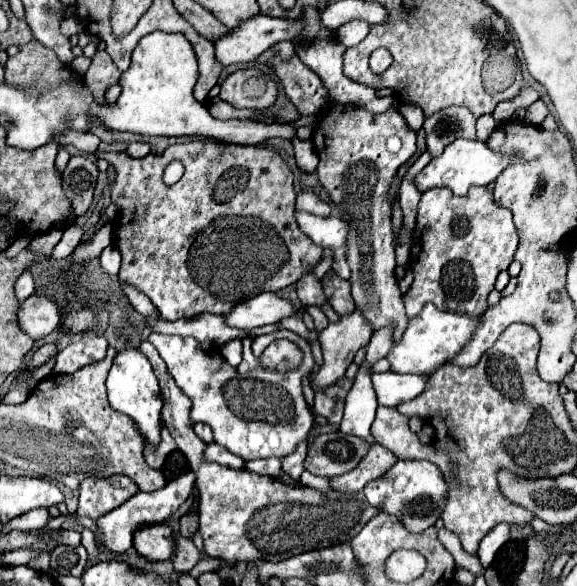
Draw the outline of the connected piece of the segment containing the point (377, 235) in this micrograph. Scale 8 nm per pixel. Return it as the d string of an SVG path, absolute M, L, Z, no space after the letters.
M332 104L326 116L320 112L318 118L312 136L314 148L320 156L316 168L318 180L338 206L340 218L350 228L346 242L346 260L352 270L350 294L356 308L372 324L374 332L392 324L396 330L392 340L396 344L408 328L408 316L404 314L402 292L398 290L398 280L394 276L396 258L388 190L398 168L416 152L416 132L406 124L400 112L390 110L386 114L370 114L352 104Z

